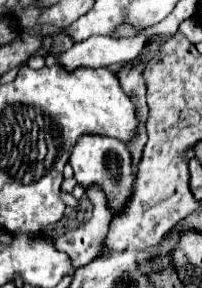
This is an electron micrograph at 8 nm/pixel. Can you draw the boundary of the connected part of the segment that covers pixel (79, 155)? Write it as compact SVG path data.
M83 135L77 141L77 145L73 147L69 163L75 171L77 185L81 185L83 189L97 185L105 191L107 207L111 209L113 215L117 211L121 211L121 207L125 207L125 199L129 199L129 195L133 195L133 183L135 183L137 175L135 175L135 169L133 169L131 153L129 153L125 143L111 139L111 137L101 137L101 135Z

